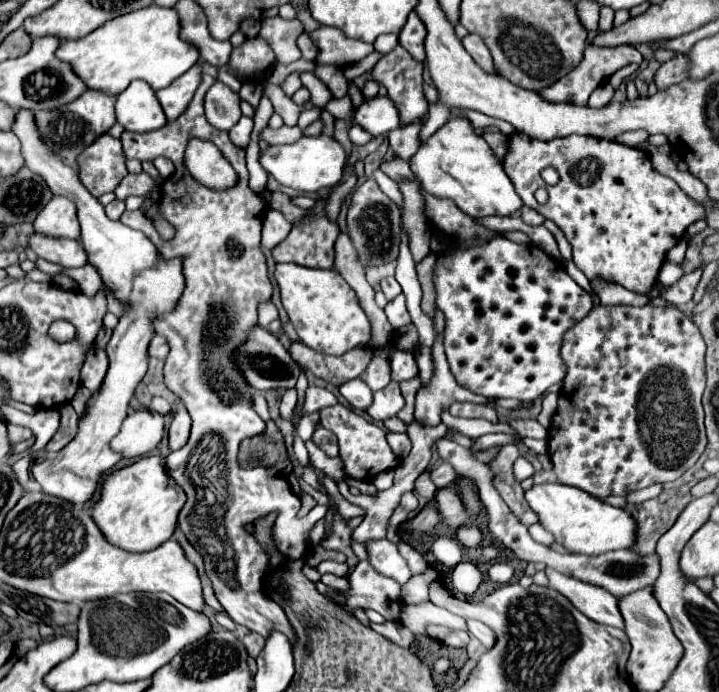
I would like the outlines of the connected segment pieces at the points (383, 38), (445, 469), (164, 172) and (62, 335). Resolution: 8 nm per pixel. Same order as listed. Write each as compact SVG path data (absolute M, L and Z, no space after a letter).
M380 35L374 43L374 47L380 51L380 53L390 53L394 47L398 45L398 35Z
M440 463L440 465L436 465L432 471L430 471L430 479L432 479L432 483L438 487L438 489L442 489L442 487L448 487L448 485L452 485L454 481L456 481L456 471L454 471L454 467L450 465L450 463Z
M158 157L153 161L154 166L160 172L162 178L166 179L175 171L174 164L165 157Z
M66 321L52 323L50 335L54 339L58 339L58 341L70 341L70 339L74 339L74 325L72 323L66 323Z

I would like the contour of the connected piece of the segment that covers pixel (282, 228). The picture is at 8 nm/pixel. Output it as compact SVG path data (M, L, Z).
M268 209L264 213L264 225L262 225L262 245L266 249L272 249L276 243L280 243L290 233L290 223L284 219L284 215L276 209Z

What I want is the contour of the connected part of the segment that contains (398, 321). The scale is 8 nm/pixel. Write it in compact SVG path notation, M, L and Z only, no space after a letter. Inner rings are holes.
M398 295L396 299L388 301L388 305L384 307L384 313L390 321L392 327L404 327L404 325L410 325L412 319L410 319L410 313L406 309L406 301L404 301L404 295Z

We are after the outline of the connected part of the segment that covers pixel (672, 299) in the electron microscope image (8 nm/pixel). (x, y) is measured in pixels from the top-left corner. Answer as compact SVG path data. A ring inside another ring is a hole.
M696 271L696 273L686 273L678 283L674 285L668 285L668 287L662 287L660 289L660 297L668 303L668 305L674 305L674 307L682 307L686 305L692 295L694 295L694 289L700 281L700 275L702 271Z

